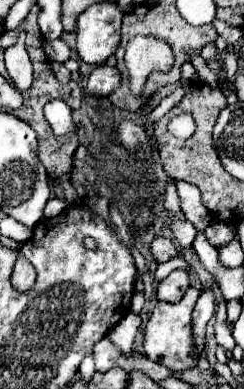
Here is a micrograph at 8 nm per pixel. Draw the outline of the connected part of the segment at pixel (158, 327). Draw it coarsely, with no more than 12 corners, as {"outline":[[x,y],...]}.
{"outline":[[199,289],[153,309],[143,351],[171,371],[199,363],[191,313]]}

